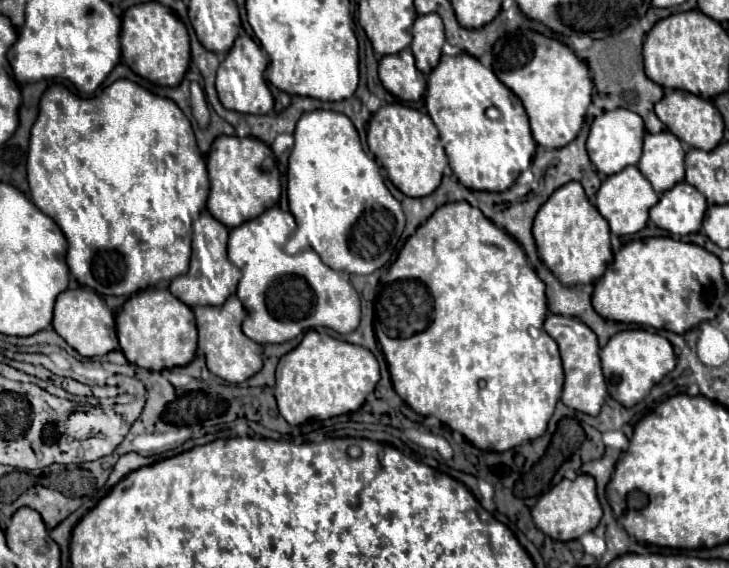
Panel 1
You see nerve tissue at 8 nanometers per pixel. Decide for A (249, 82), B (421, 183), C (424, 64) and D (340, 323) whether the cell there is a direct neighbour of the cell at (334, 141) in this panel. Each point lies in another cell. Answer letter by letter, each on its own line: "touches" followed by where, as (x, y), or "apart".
A: apart
B: touches (374, 157)
C: apart
D: touches (309, 248)

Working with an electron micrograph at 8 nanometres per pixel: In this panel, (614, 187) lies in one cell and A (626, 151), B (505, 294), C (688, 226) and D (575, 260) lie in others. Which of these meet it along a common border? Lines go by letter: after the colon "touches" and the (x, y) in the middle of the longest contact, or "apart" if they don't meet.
A: touches (620, 170)
B: apart
C: touches (651, 207)
D: touches (603, 217)

